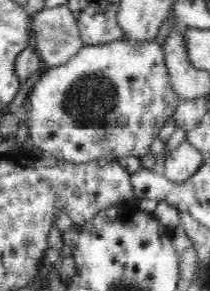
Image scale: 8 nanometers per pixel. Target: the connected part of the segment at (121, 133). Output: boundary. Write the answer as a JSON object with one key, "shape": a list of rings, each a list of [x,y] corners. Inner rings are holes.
{"shape":[[[123,39],[105,44],[84,45],[69,61],[59,67],[47,68],[29,90],[25,99],[29,140],[43,153],[69,164],[87,164],[99,159],[117,159],[125,155],[149,153],[151,141],[163,125],[163,115],[169,119],[180,102],[171,84],[164,62],[164,46],[156,39],[133,42]]]}

